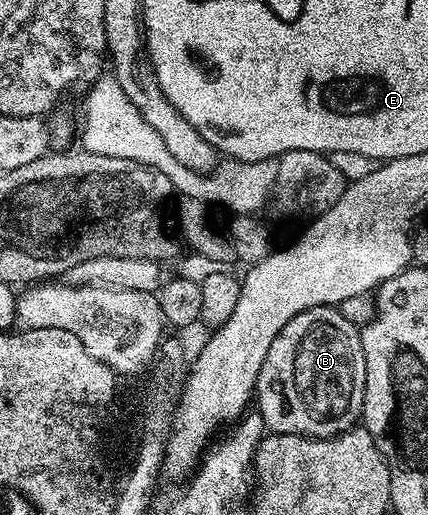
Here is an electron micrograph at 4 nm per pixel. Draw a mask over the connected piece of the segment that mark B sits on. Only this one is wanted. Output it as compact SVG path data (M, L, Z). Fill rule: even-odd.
M334 306L314 307L305 313L297 313L273 337L265 361L261 361L261 373L257 373L254 402L257 413L263 418L263 426L276 435L310 435L316 439L330 439L342 431L349 431L360 422L365 393L365 353L359 340L360 328L345 321Z

